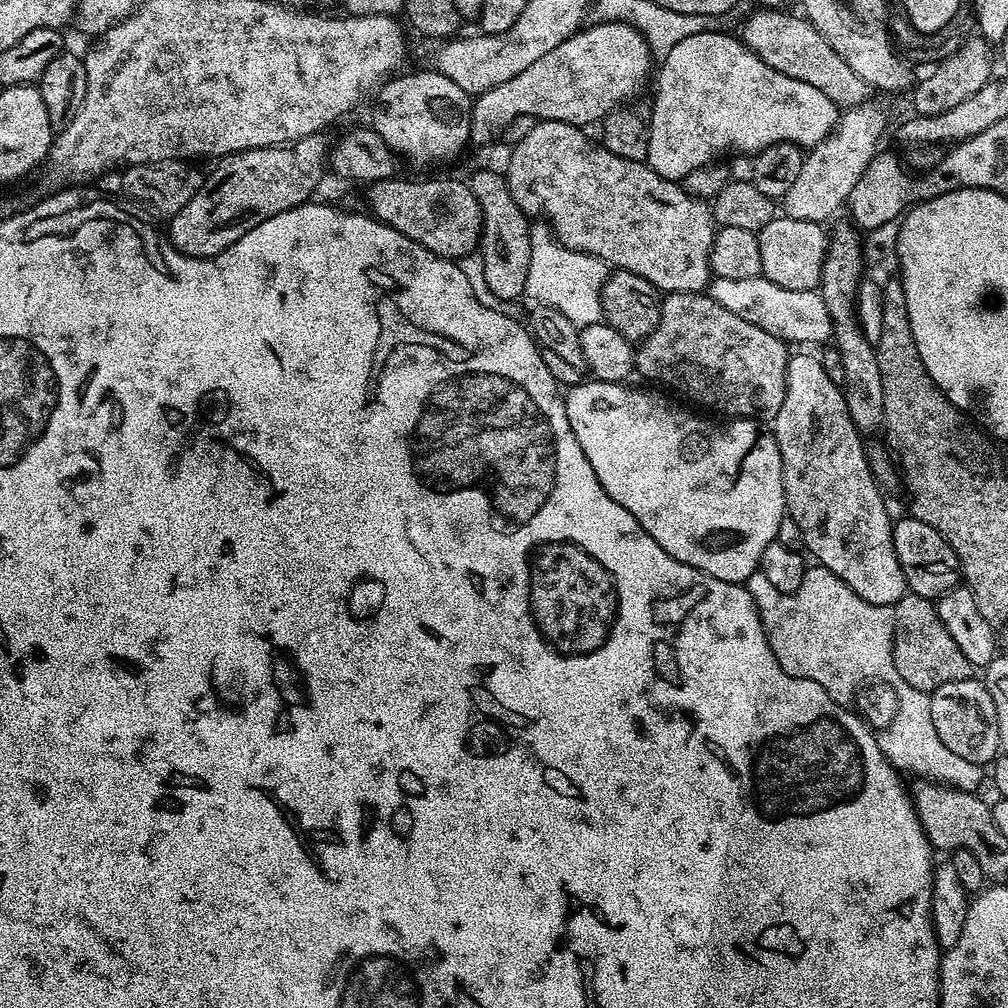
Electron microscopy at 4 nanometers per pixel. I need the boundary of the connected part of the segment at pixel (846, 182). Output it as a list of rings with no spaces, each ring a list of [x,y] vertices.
[[[869,102],[847,109],[837,119],[835,130],[805,155],[798,179],[782,198],[783,215],[815,224],[828,222],[839,208],[847,205],[848,196],[854,186],[858,186],[858,178],[866,174],[866,166],[878,155],[876,143],[883,138],[887,128],[888,116],[880,104]]]

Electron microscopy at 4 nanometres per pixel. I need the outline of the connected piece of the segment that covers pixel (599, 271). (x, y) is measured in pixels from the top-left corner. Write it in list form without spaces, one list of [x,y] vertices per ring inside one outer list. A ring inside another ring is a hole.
[[[536,222],[530,228],[530,270],[526,274],[524,291],[527,299],[536,304],[545,304],[558,314],[566,314],[577,328],[601,323],[602,286],[610,275],[609,265],[588,252],[575,252],[556,239],[551,227],[544,222]]]

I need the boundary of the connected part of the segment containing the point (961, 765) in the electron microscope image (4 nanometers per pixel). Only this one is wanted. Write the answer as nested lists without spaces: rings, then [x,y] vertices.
[[[914,686],[900,688],[900,716],[896,716],[896,724],[892,724],[892,728],[881,728],[876,733],[879,748],[897,771],[914,772],[928,782],[947,784],[964,792],[973,791],[972,782],[981,780],[983,767],[967,762],[966,758],[943,746],[934,727],[929,698],[929,693],[916,690]]]

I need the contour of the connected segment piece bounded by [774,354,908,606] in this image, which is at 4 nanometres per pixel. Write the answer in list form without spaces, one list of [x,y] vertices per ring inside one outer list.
[[[789,355],[786,394],[774,421],[774,435],[782,454],[784,506],[802,530],[807,555],[842,578],[858,598],[896,605],[908,592],[908,583],[894,554],[894,520],[888,517],[884,496],[864,457],[862,433],[850,418],[841,385],[830,382],[830,374],[815,355]]]

